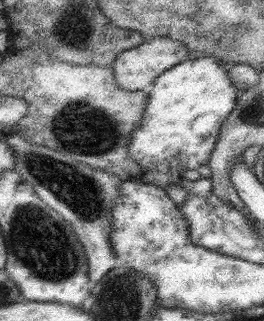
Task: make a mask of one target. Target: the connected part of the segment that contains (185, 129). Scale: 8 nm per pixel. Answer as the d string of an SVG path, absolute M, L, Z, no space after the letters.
M213 56L185 60L159 74L147 94L147 104L137 130L131 134L127 156L141 170L141 182L157 188L179 184L187 170L209 164L219 130L235 106L237 88L231 84L227 68Z

